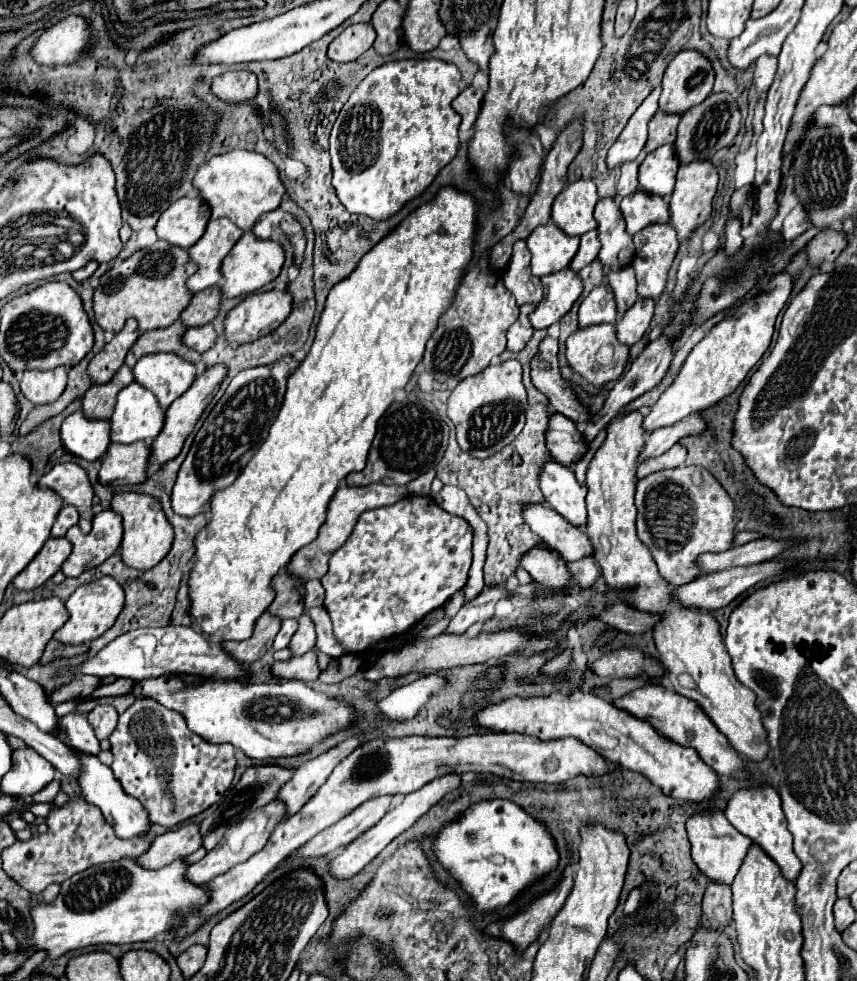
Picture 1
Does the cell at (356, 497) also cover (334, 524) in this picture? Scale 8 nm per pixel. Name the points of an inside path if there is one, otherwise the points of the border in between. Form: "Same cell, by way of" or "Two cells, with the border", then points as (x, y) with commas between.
Same cell, by way of (345, 510)

